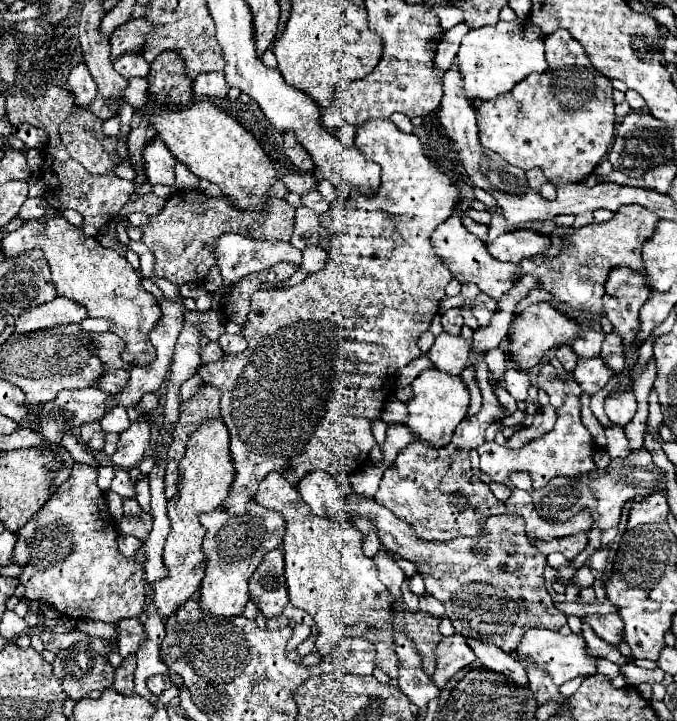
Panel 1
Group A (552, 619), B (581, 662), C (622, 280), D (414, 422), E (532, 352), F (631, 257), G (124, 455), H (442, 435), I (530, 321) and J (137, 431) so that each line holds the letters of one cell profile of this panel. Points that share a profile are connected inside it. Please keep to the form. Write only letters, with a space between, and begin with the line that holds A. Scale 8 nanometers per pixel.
A
B
C
D H
E I
F
G J

